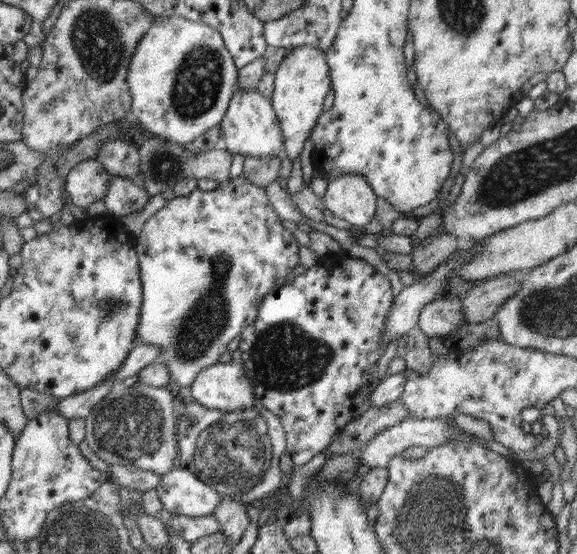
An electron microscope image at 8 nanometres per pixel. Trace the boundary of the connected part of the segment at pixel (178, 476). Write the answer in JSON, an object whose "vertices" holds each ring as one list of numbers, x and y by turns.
{"vertices":[[178,466,163,474,161,482,154,489,157,490,163,508,169,513,194,518,212,515,223,499,191,471]]}

